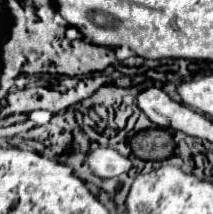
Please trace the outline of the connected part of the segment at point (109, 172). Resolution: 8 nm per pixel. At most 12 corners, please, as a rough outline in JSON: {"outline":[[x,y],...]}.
{"outline":[[112,148],[88,154],[92,172],[114,178],[132,168],[130,158]]}

